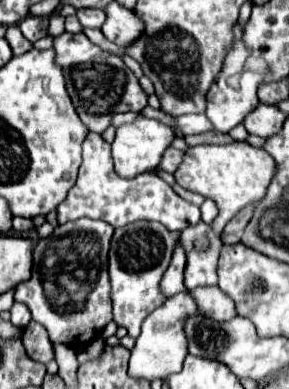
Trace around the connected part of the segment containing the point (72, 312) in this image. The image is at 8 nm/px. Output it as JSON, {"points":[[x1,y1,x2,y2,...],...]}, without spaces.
{"points":[[80,218,40,238,32,254,32,276,16,286,16,302,30,308,32,320,48,330,52,342,86,346,112,320,108,248,114,228,102,220]]}

